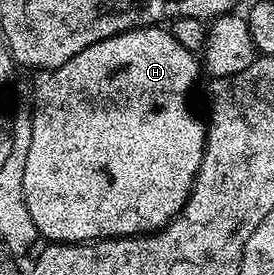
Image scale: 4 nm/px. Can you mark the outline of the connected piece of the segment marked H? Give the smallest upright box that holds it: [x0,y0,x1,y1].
[24,26,204,244]

